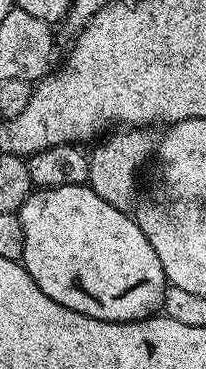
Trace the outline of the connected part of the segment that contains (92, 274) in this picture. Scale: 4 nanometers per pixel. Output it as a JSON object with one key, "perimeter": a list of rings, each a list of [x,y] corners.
{"perimeter":[[[86,184],[80,186],[56,186],[55,188],[39,188],[31,191],[30,197],[22,203],[22,207],[17,211],[20,218],[20,226],[24,228],[24,254],[20,263],[28,270],[32,282],[52,298],[52,302],[60,302],[60,306],[68,306],[68,310],[76,310],[85,316],[91,316],[97,320],[116,320],[119,322],[129,322],[132,320],[147,320],[161,309],[164,302],[164,294],[168,287],[164,266],[160,266],[160,258],[156,258],[156,250],[152,250],[152,242],[144,238],[144,230],[134,221],[133,215],[129,211],[108,206],[104,198],[100,198]]]}

